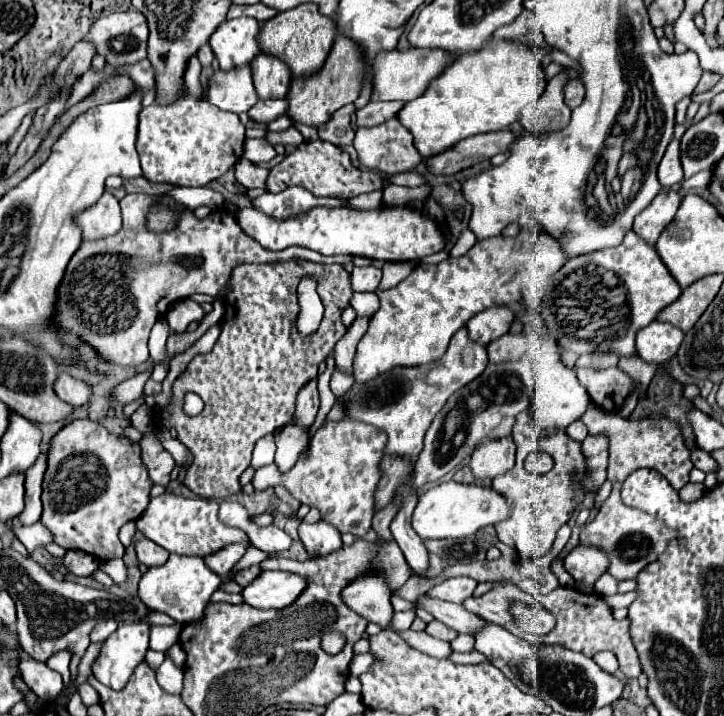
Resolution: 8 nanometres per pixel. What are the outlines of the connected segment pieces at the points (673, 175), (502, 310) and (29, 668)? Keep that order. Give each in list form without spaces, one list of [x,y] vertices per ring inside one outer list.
[[[672,138],[668,144],[668,150],[658,166],[658,180],[664,188],[670,188],[674,184],[682,182],[682,166],[680,166],[680,140]]]
[[[492,306],[468,320],[466,324],[468,336],[470,340],[486,346],[498,336],[506,334],[510,330],[512,320],[514,320],[514,312],[508,306]]]
[[[22,658],[22,678],[30,690],[34,690],[42,700],[54,700],[62,690],[62,676],[50,670],[44,662],[32,658]]]

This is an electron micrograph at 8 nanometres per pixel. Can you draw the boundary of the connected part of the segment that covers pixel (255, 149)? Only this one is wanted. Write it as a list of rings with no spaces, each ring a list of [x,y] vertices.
[[[266,138],[246,140],[244,142],[244,158],[254,162],[254,164],[270,162],[274,156],[276,156],[276,150],[274,150],[274,146]]]

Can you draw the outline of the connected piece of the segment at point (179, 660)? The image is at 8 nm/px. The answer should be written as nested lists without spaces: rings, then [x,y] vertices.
[[[180,643],[174,644],[165,654],[179,668],[182,668],[184,666],[187,655],[184,652],[182,646],[180,646]]]

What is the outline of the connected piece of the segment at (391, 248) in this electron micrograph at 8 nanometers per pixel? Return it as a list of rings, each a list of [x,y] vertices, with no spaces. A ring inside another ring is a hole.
[[[382,204],[368,212],[352,208],[314,208],[290,220],[274,220],[256,208],[240,208],[236,212],[236,220],[250,238],[254,238],[258,244],[262,244],[262,248],[272,252],[290,246],[302,246],[324,256],[350,254],[384,262],[410,262],[422,260],[424,256],[440,252],[446,246],[440,226],[430,216],[408,206]]]

